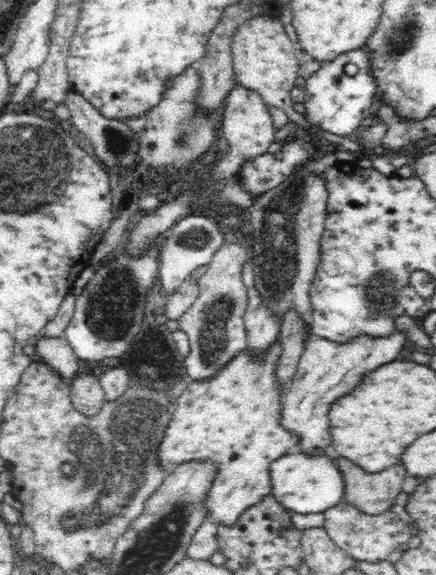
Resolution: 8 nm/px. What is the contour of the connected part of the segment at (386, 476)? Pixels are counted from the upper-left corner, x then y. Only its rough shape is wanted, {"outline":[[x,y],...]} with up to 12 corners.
{"outline":[[344,457],[342,501],[370,516],[388,511],[410,477],[401,463],[367,473]]}

